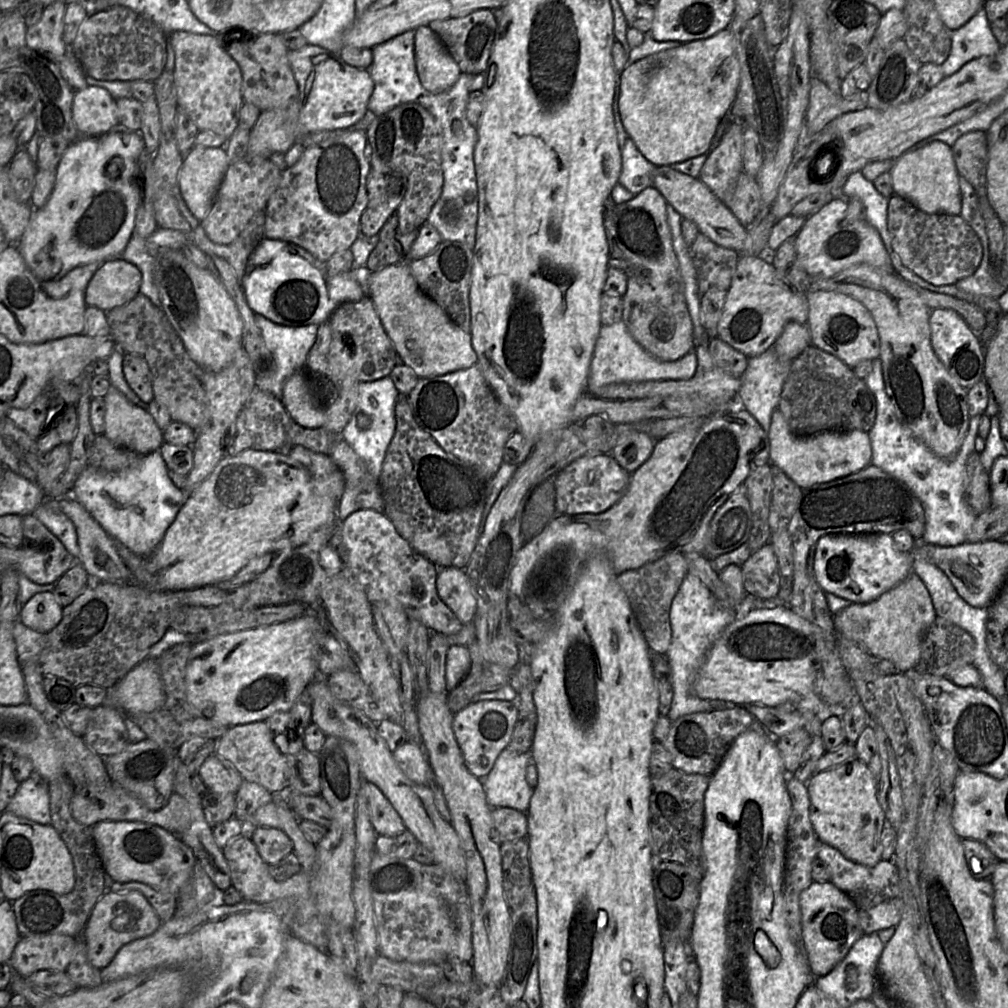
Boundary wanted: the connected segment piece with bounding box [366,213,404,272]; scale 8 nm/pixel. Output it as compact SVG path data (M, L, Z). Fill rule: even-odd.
M393 213L384 223L378 236L377 245L369 254L366 267L371 271L397 264L404 259L401 243L396 239L398 216Z

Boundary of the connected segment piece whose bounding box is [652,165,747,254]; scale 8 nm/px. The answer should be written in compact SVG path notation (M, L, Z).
M669 165L656 166L652 184L682 218L689 219L697 225L699 232L738 254L743 252L747 238L746 228L739 223L730 208L720 201L699 178L679 172Z

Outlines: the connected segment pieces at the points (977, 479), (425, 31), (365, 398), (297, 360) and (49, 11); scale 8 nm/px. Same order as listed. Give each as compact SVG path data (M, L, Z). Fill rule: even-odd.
M977 452L969 454L966 460L964 502L977 516L993 507L990 473L984 469Z
M428 26L415 31L414 58L421 85L437 94L457 81L461 70L439 36Z
M389 375L374 381L360 382L356 409L341 433L341 439L364 461L371 476L376 480L379 480L385 455L395 432L395 406L399 396L400 393ZM359 413L371 417L372 423L367 429L357 426Z
M256 313L254 319L275 362L272 373L259 374L258 378L283 383L292 370L305 368L308 353L316 341L319 325L283 326Z
M63 1L45 7L40 20L27 29L26 46L51 59L61 58L70 48L63 40L66 7Z

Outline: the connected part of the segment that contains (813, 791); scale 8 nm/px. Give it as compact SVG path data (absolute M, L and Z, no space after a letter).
M853 758L837 767L814 773L807 783L810 799L810 820L817 838L839 850L847 859L865 866L875 866L882 860L882 832L885 815L877 798L877 780L868 766Z

